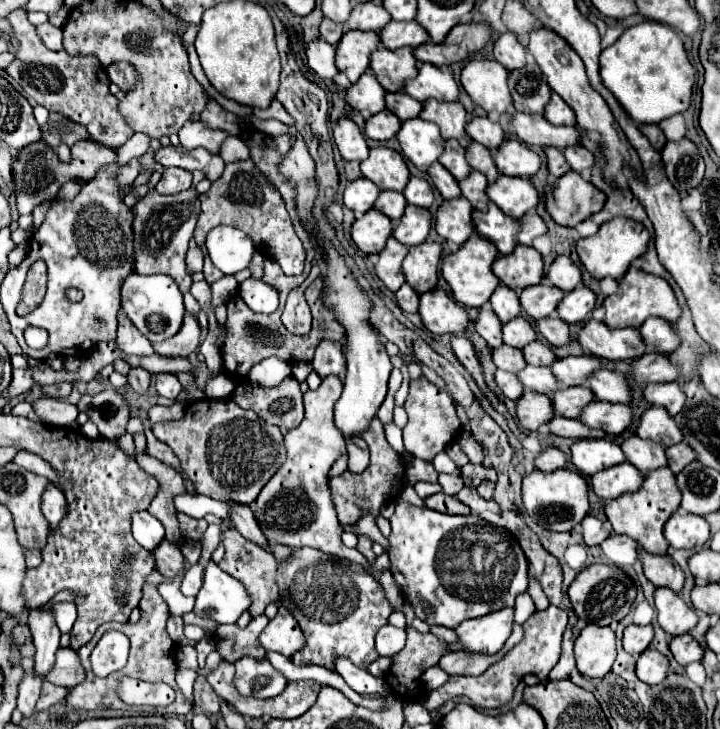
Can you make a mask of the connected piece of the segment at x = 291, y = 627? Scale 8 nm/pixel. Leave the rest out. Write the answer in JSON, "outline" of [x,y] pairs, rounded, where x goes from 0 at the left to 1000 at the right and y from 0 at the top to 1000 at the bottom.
{"outline":[[[388,831],[385,845],[371,856],[371,861],[363,867],[360,881],[368,892],[388,894],[393,900],[407,900],[410,894],[421,892],[424,872],[413,856],[413,850],[399,840],[399,834]]]}

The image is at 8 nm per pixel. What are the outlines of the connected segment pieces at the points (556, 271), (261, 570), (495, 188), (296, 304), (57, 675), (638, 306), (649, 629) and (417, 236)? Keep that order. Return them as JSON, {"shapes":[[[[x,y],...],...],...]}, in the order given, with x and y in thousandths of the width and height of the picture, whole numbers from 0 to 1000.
{"shapes":[[[[774,351],[760,373],[760,384],[782,401],[793,401],[807,390],[807,368],[790,351]]],[[[318,724],[318,727],[310,730],[310,746],[313,746],[313,763],[310,763],[310,768],[301,776],[307,782],[313,782],[315,787],[338,796],[338,801],[343,801],[343,809],[349,812],[349,820],[351,820],[346,842],[354,848],[354,845],[365,842],[368,834],[376,826],[388,826],[388,807],[385,807],[385,798],[382,798],[382,785],[385,785],[386,771],[374,757],[368,757],[357,746],[346,746],[346,741],[340,741],[324,724]]],[[[693,241],[688,252],[679,252],[676,266],[704,296],[724,302],[732,291],[743,288],[749,280],[749,263],[732,244]]],[[[436,364],[432,369],[429,379],[424,383],[418,392],[407,395],[399,406],[399,417],[393,422],[393,444],[401,455],[407,458],[426,458],[432,453],[432,425],[424,414],[424,395],[433,390],[444,377],[444,366]]],[[[82,889],[76,916],[63,927],[63,933],[74,936],[79,941],[90,941],[90,944],[101,944],[110,936],[115,936],[118,919],[113,914],[110,897],[101,889]]],[[[874,368],[874,373],[863,381],[860,398],[854,403],[849,403],[846,409],[840,409],[838,414],[840,420],[840,444],[846,450],[888,450],[901,433],[921,433],[924,439],[940,442],[940,436],[946,433],[946,420],[940,417],[938,401],[935,395],[915,379],[910,376],[899,376],[890,368]]],[[[876,856],[876,859],[868,861],[865,889],[868,889],[868,894],[888,900],[893,892],[899,892],[904,878],[907,878],[907,859],[904,856],[899,856],[899,859]]],[[[568,280],[565,291],[554,302],[554,307],[549,310],[546,324],[565,337],[579,337],[579,335],[588,335],[593,329],[596,316],[599,316],[596,288]]]]}

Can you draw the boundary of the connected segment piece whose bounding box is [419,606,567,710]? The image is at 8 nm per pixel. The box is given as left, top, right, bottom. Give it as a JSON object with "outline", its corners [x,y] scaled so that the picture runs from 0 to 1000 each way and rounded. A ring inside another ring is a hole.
{"outline":[[[763,831],[754,840],[740,840],[738,848],[726,856],[726,861],[729,861],[729,875],[713,892],[707,892],[690,911],[679,914],[668,927],[626,927],[626,933],[615,938],[615,944],[596,947],[590,957],[582,957],[582,963],[593,974],[607,974],[615,963],[646,955],[657,963],[657,968],[693,971],[713,957],[713,947],[729,925],[743,925],[749,927],[751,936],[757,936],[760,925],[774,911],[779,897],[779,875],[788,861],[788,840],[774,831]]]}

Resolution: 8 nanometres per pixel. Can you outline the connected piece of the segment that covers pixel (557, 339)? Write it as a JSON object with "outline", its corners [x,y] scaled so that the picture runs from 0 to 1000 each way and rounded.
{"outline":[[[763,433],[760,439],[746,442],[746,453],[760,464],[765,475],[790,475],[796,466],[790,444],[776,433]]]}

